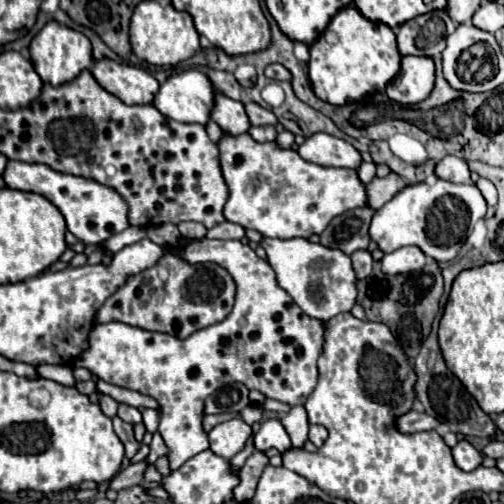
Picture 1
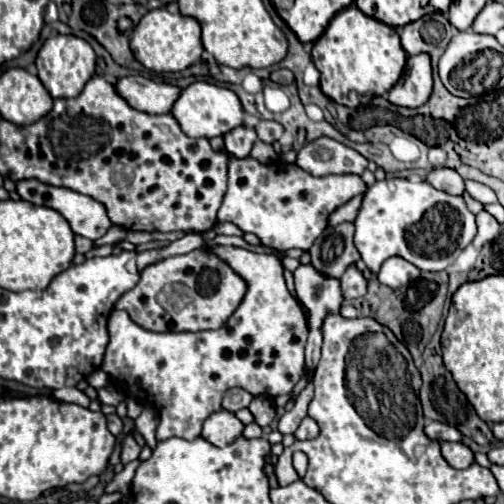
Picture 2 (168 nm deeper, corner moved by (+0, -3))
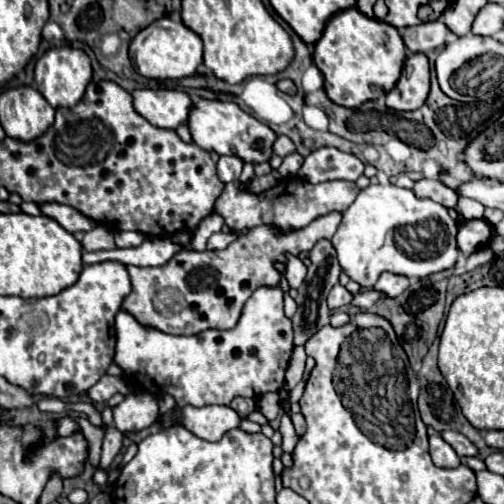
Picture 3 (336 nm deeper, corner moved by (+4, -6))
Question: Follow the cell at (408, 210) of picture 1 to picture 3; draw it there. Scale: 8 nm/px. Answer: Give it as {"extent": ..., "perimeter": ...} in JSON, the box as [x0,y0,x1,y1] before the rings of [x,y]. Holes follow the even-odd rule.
{"extent":[331,184,459,288],"perimeter":[[[371,184],[343,212],[331,244],[341,270],[363,288],[373,288],[381,272],[425,278],[453,268],[459,256],[459,250],[455,250],[457,230],[459,224],[449,216],[445,206],[419,200],[411,190],[395,184]]]}

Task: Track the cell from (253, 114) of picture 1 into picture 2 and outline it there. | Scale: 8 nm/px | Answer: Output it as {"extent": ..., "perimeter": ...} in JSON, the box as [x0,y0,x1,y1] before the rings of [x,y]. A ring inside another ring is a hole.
{"extent":[255,119,283,143],"perimeter":[[[261,119],[259,125],[255,127],[255,131],[257,131],[257,137],[259,137],[261,141],[273,143],[273,141],[277,141],[277,139],[281,137],[283,127],[281,127],[277,121],[265,121],[265,119]]]}

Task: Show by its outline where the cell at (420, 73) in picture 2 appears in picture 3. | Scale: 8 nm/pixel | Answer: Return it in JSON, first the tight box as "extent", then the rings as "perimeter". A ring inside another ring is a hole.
{"extent":[387,54,429,110],"perimeter":[[[409,54],[399,82],[387,94],[387,106],[393,110],[417,110],[429,94],[429,60],[425,54]]]}

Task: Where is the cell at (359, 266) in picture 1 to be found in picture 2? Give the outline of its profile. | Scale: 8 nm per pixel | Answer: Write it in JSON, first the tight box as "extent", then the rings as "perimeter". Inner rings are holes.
{"extent":[341,265,367,299],"perimeter":[[[351,265],[351,267],[347,267],[347,271],[341,275],[341,287],[343,287],[345,299],[363,297],[363,295],[367,293],[367,279],[365,279],[363,273],[357,269],[357,265]]]}

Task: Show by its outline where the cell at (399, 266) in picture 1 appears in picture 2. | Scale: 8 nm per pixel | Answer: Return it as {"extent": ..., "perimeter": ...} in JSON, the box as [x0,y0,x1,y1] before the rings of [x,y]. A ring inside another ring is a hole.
{"extent":[377,257,421,289],"perimeter":[[[389,257],[389,259],[381,265],[381,271],[377,273],[377,279],[379,279],[383,285],[395,289],[395,287],[401,287],[403,283],[409,283],[411,279],[417,279],[419,273],[421,273],[421,271],[419,271],[413,263],[405,261],[403,257]]]}

